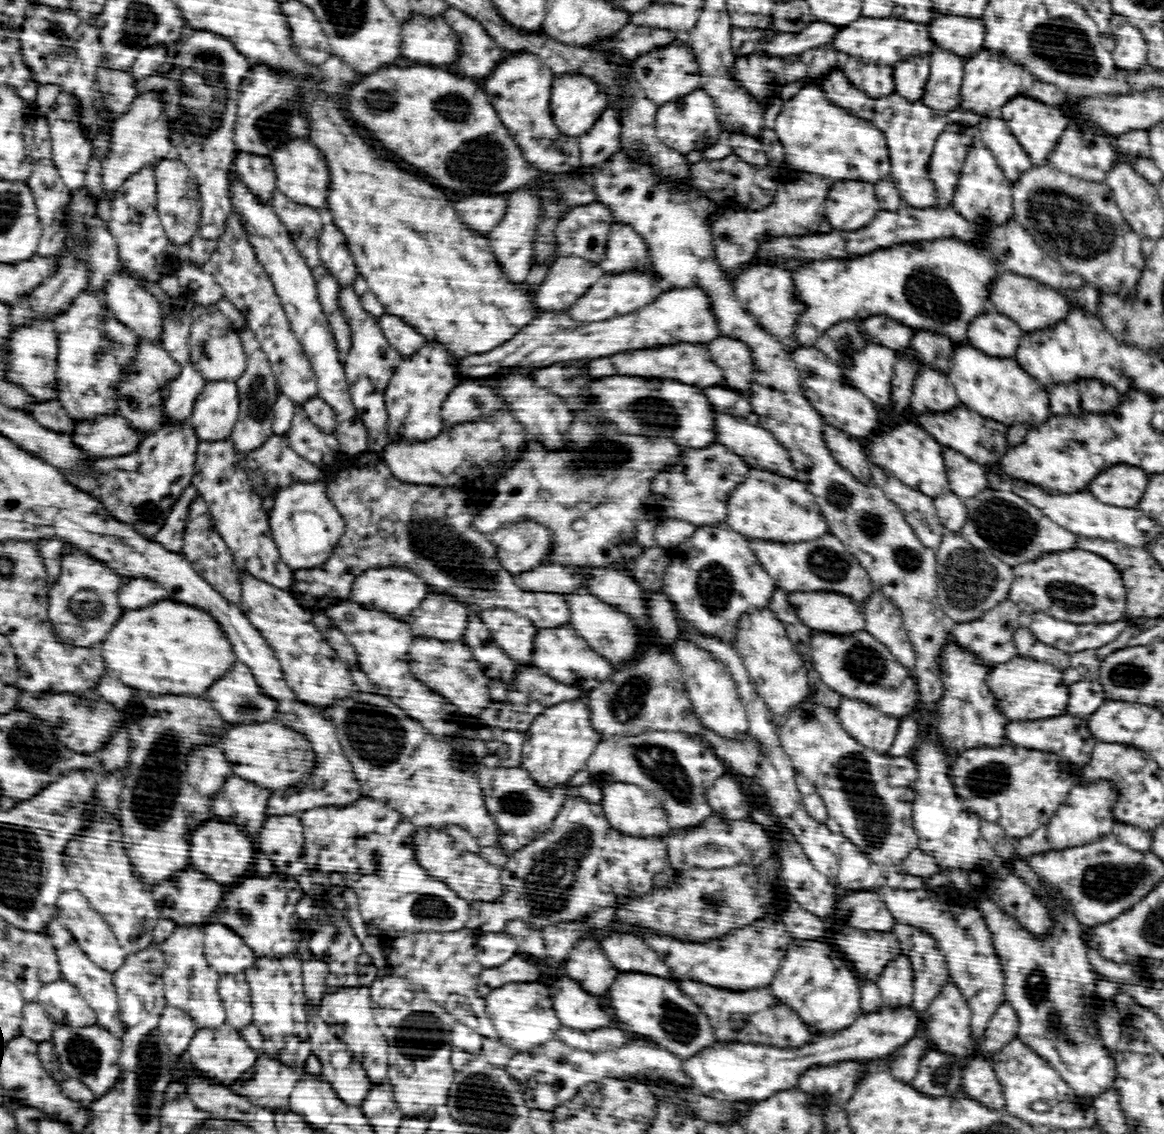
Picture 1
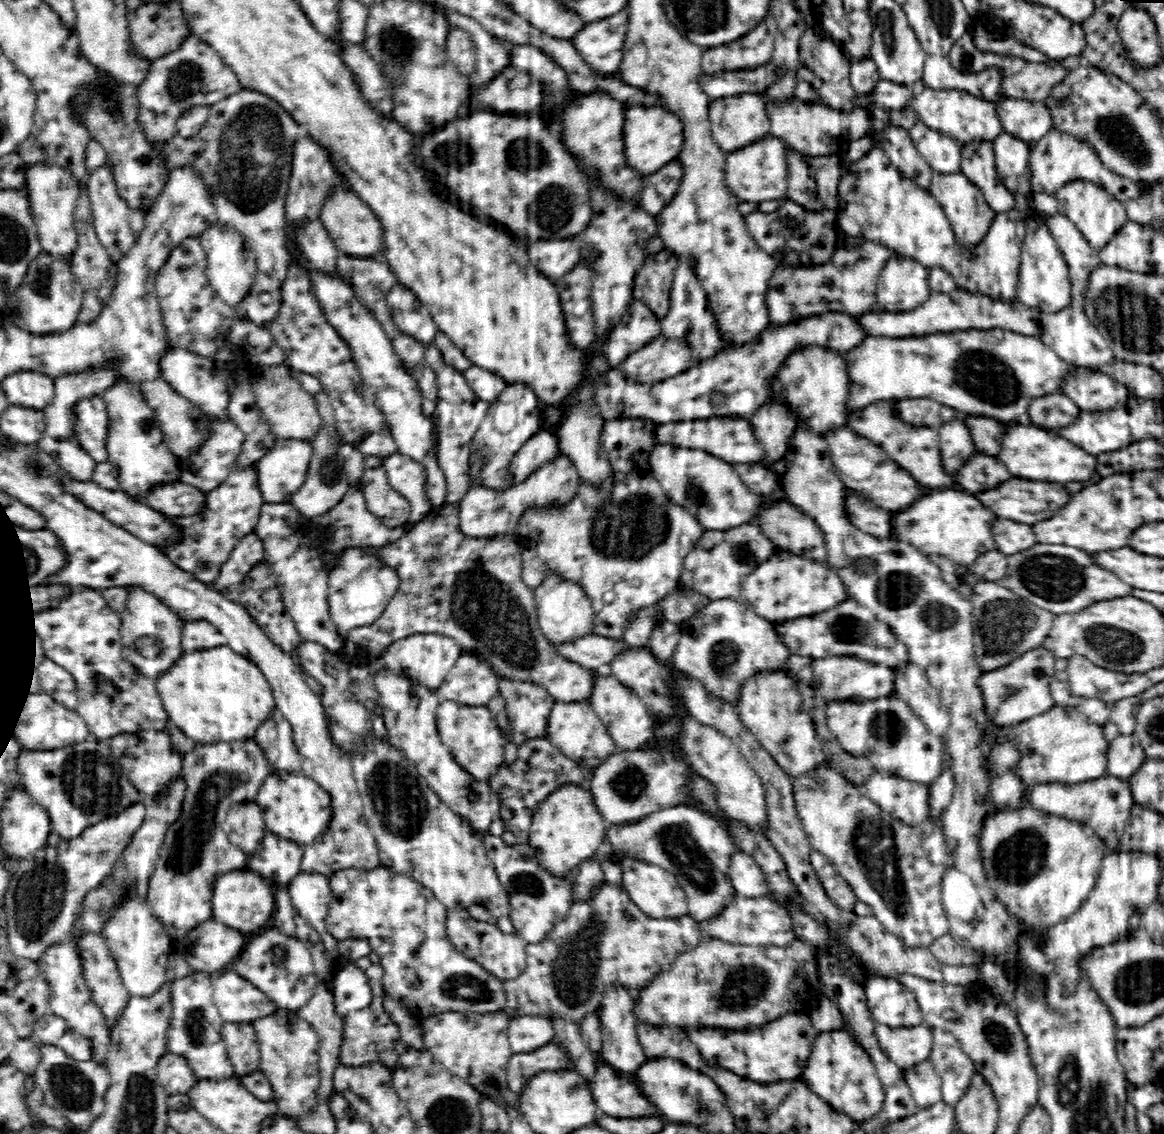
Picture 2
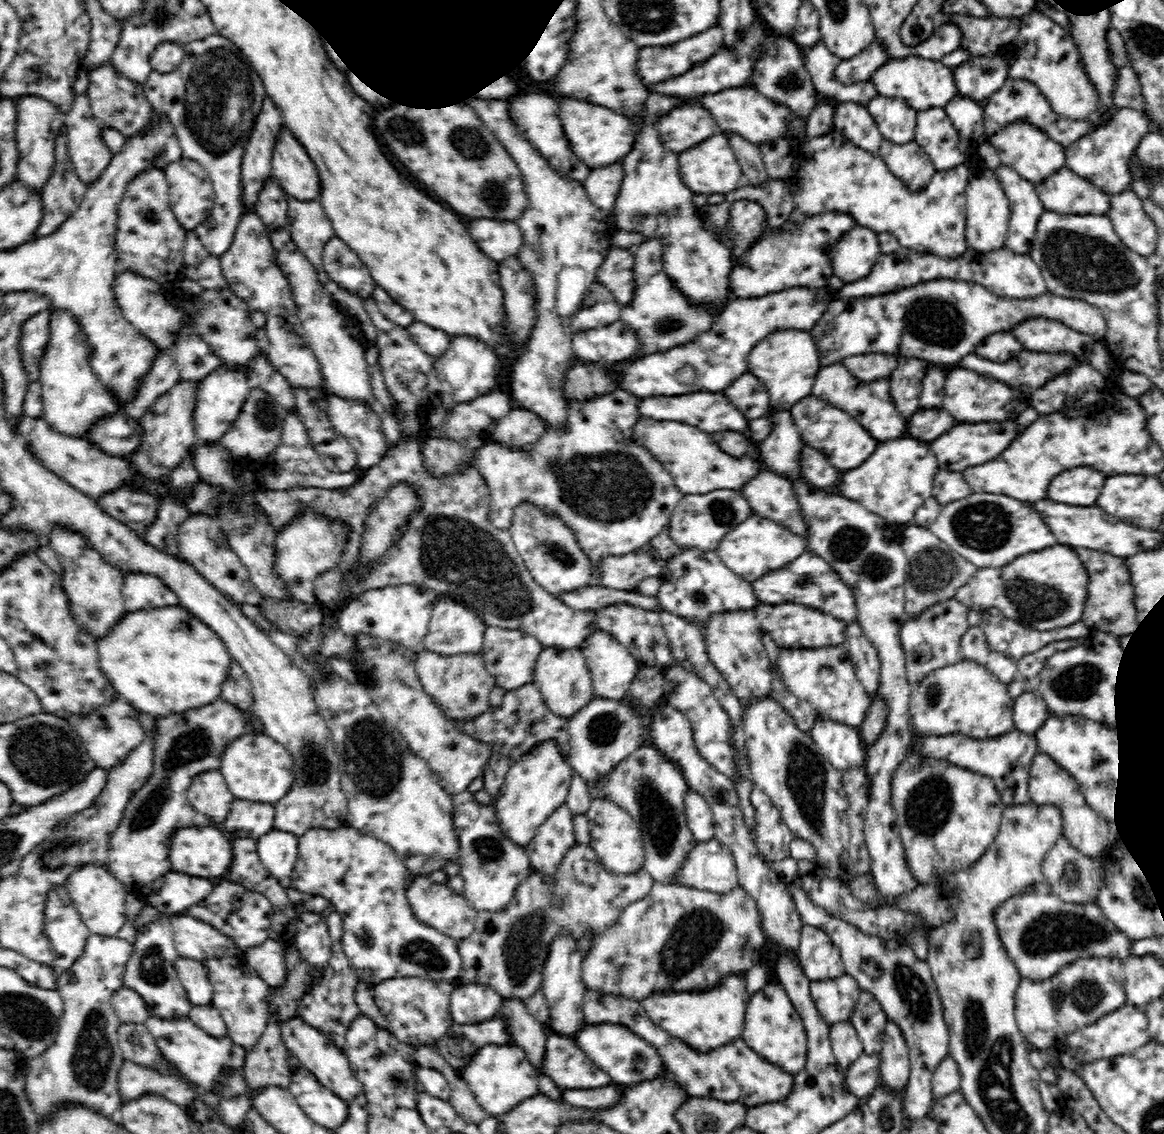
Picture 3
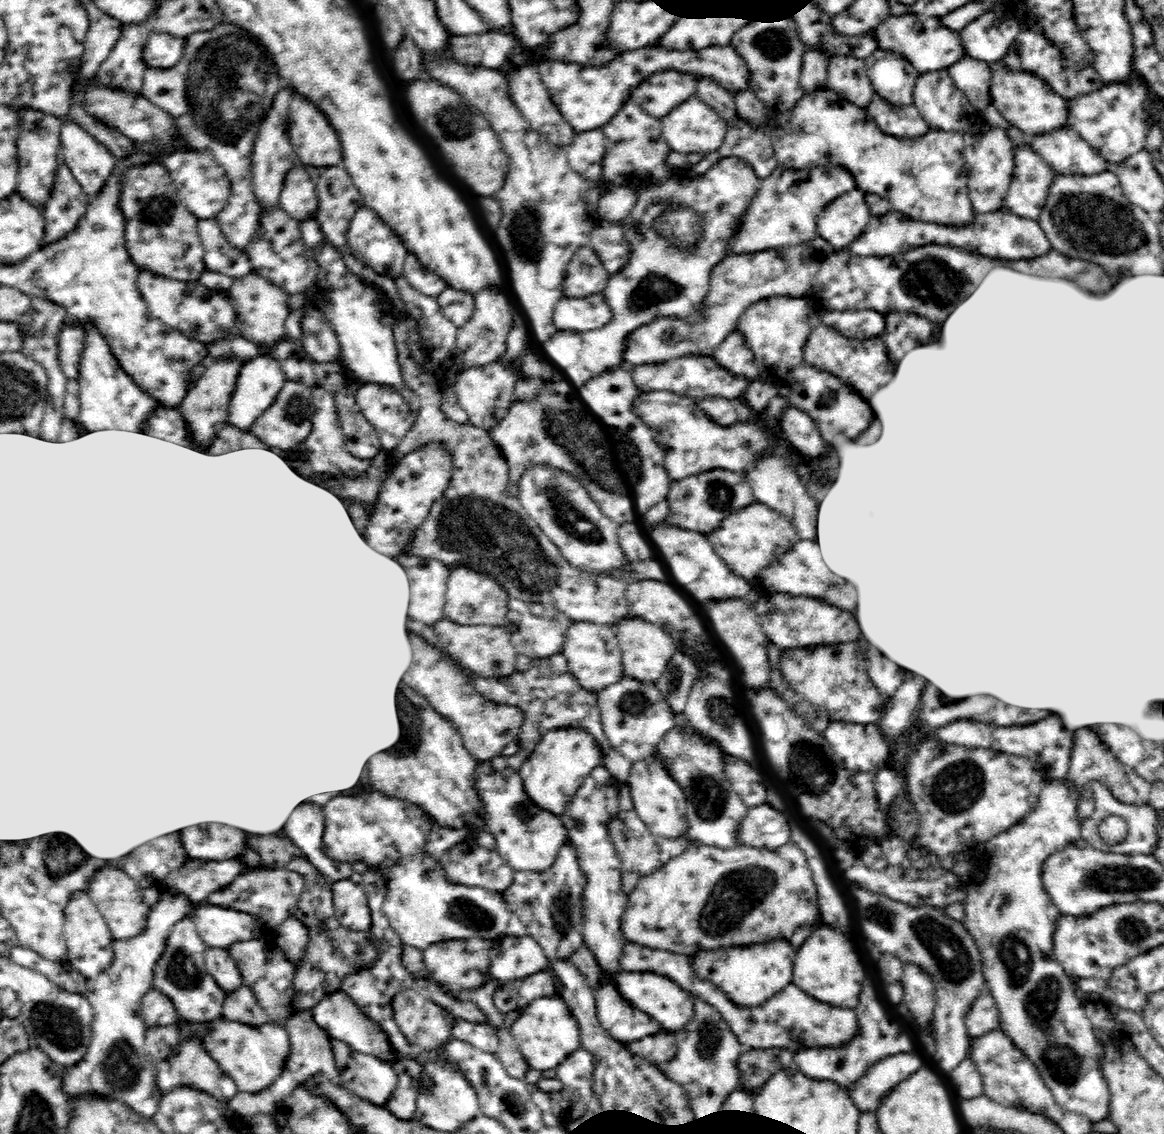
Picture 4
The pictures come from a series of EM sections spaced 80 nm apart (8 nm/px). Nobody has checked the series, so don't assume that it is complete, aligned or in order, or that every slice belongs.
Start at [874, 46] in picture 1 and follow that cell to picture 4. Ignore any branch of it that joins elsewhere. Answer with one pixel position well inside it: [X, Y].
[928, 45]

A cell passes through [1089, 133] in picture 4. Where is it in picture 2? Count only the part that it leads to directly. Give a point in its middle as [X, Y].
[1159, 206]

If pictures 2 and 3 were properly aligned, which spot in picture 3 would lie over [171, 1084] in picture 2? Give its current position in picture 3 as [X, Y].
[126, 1015]

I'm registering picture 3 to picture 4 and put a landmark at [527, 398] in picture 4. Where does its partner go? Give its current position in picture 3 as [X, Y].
[513, 427]

